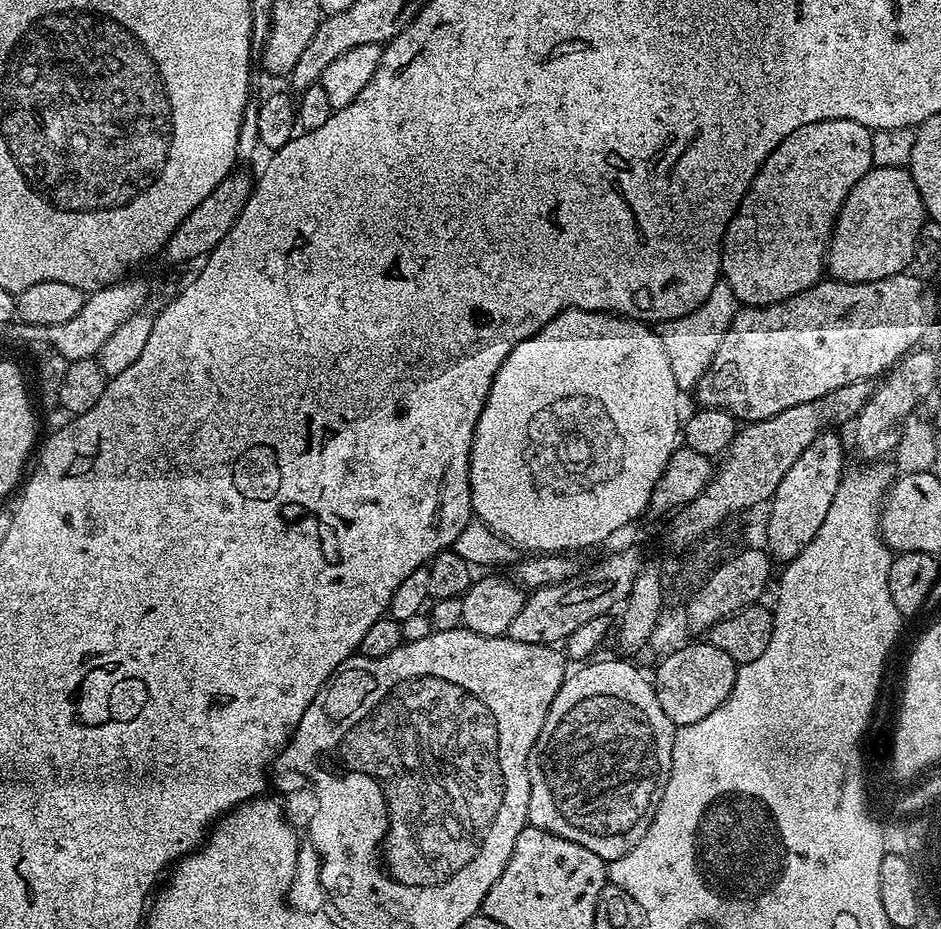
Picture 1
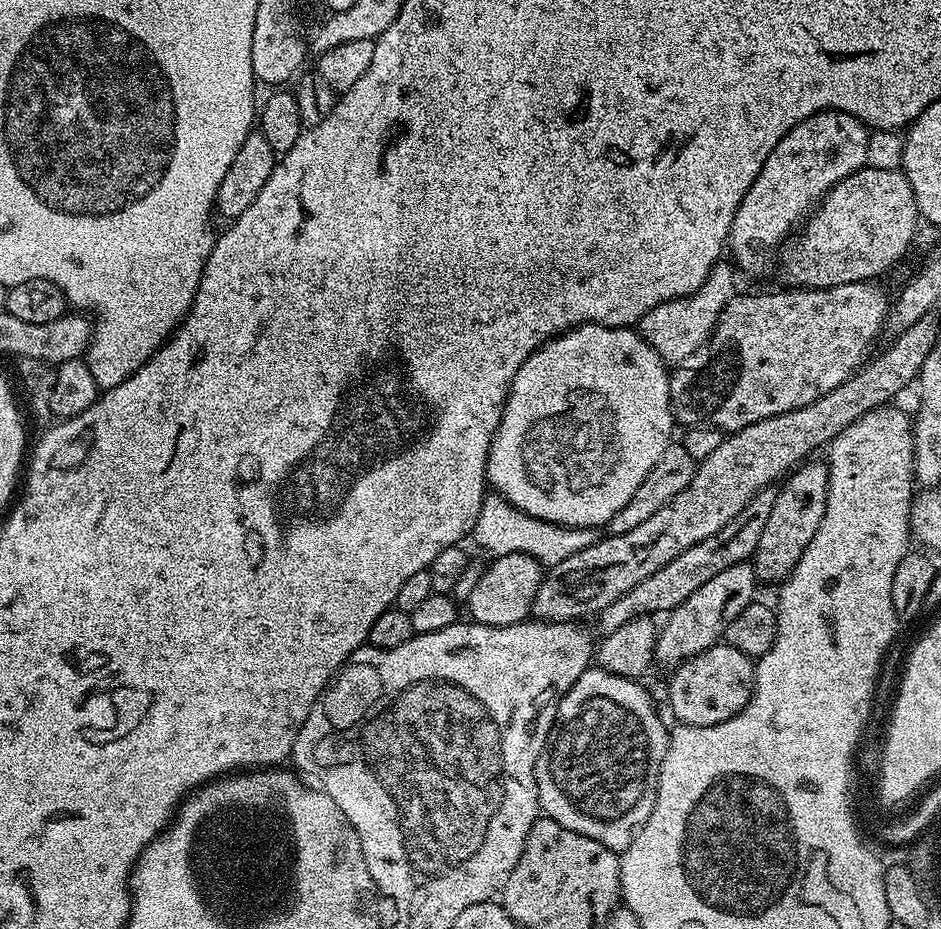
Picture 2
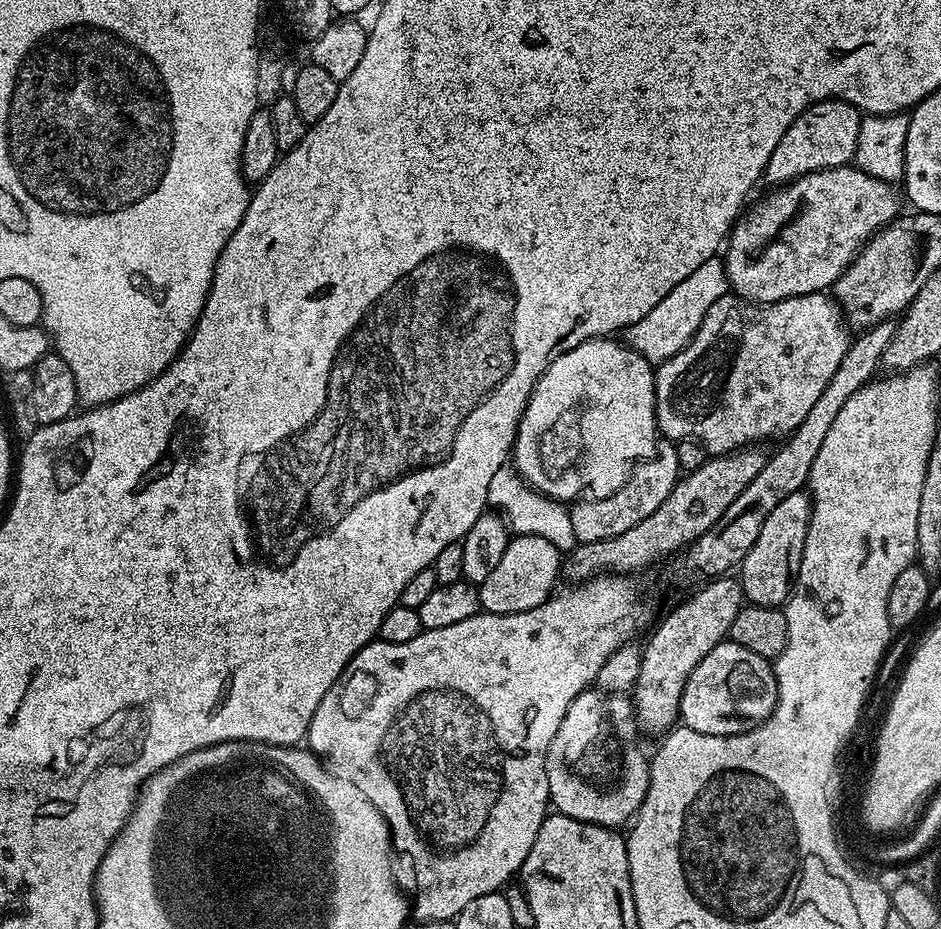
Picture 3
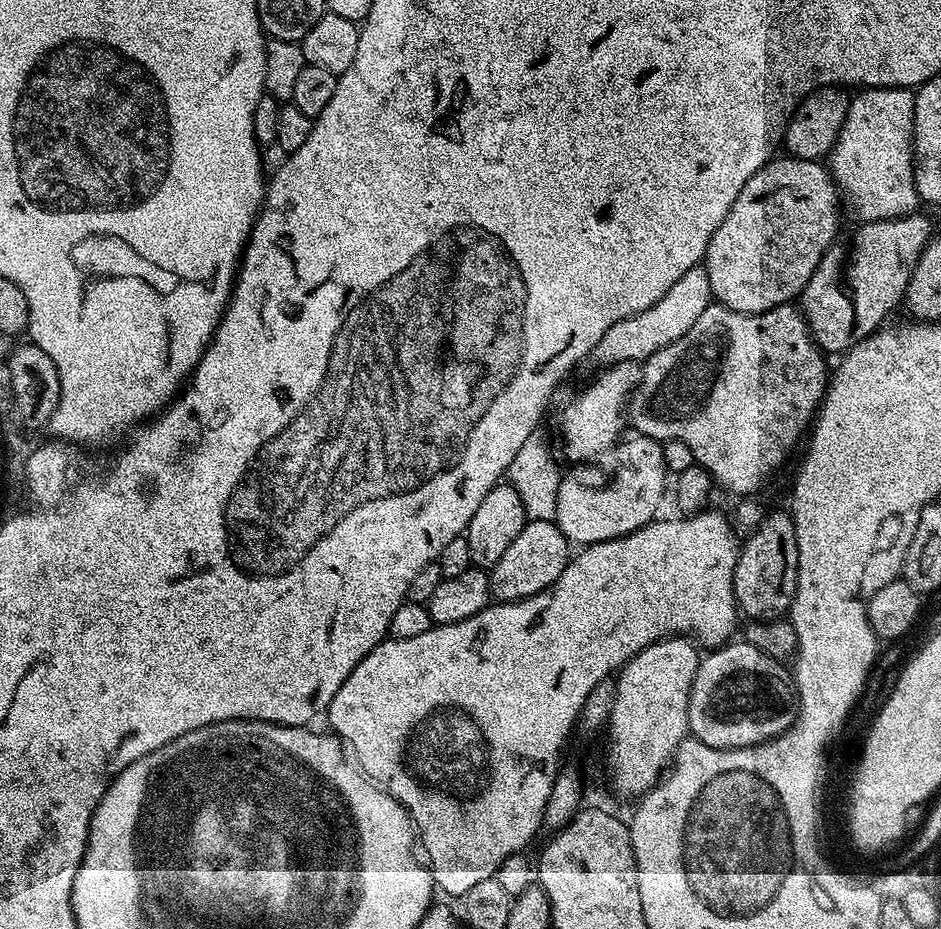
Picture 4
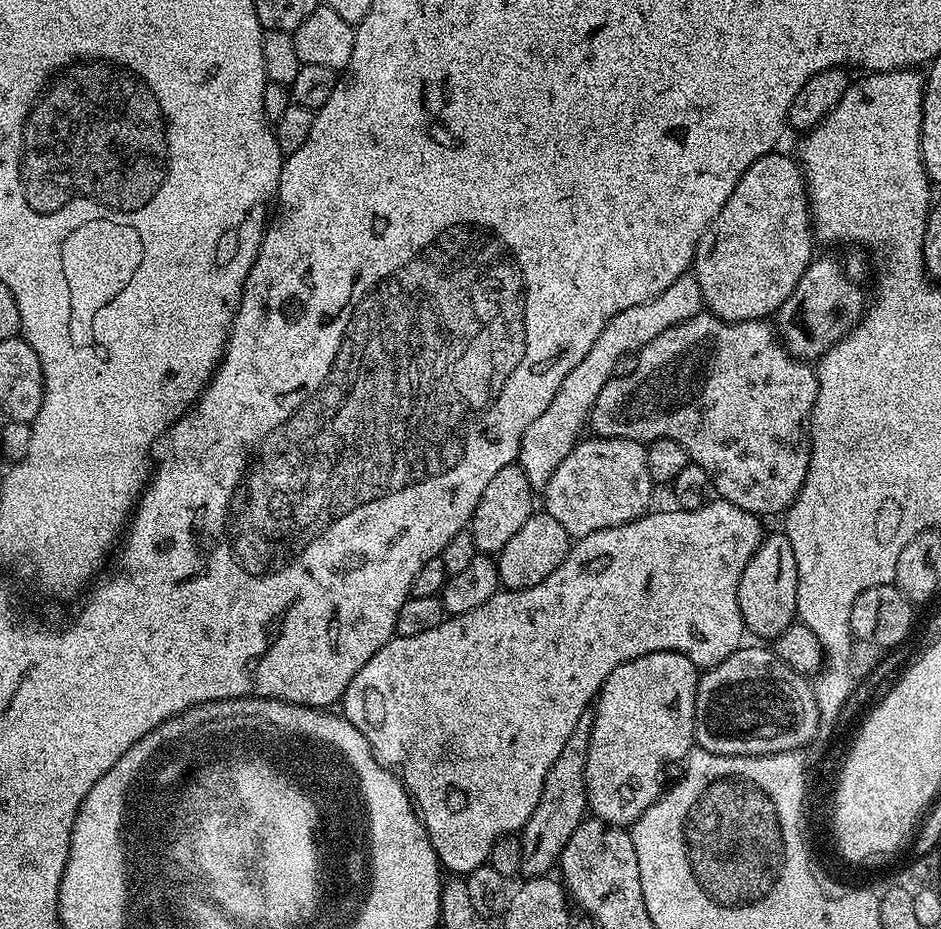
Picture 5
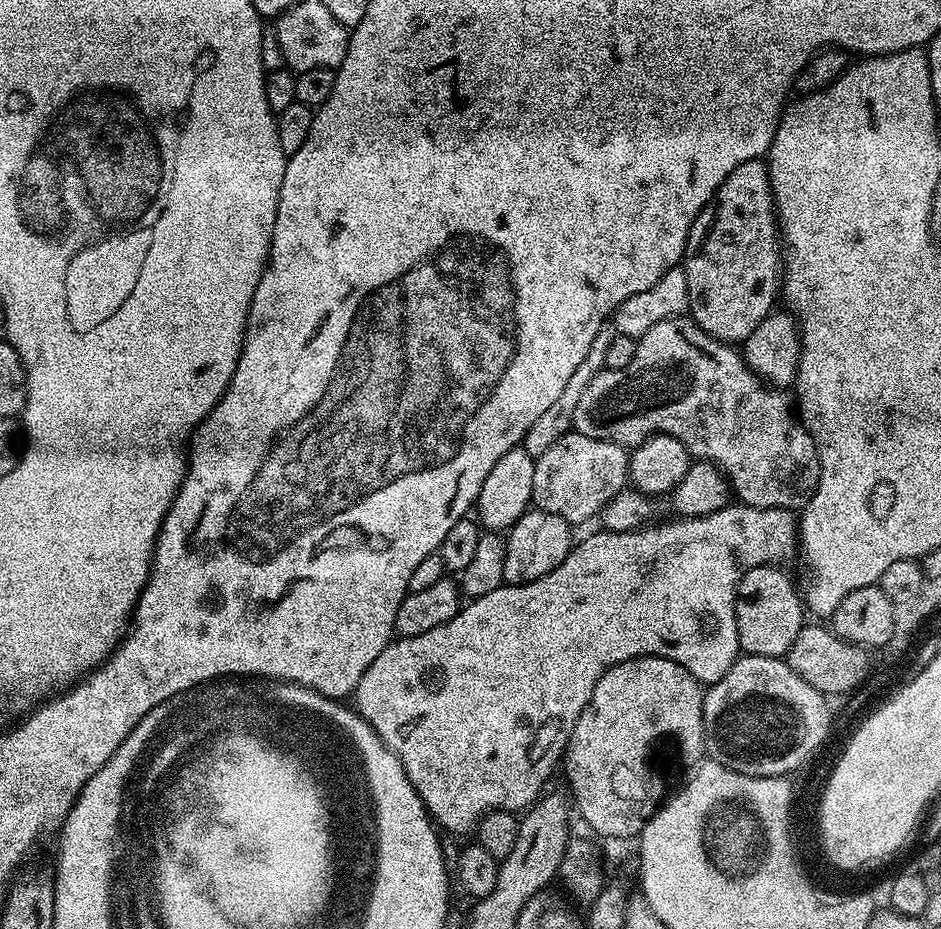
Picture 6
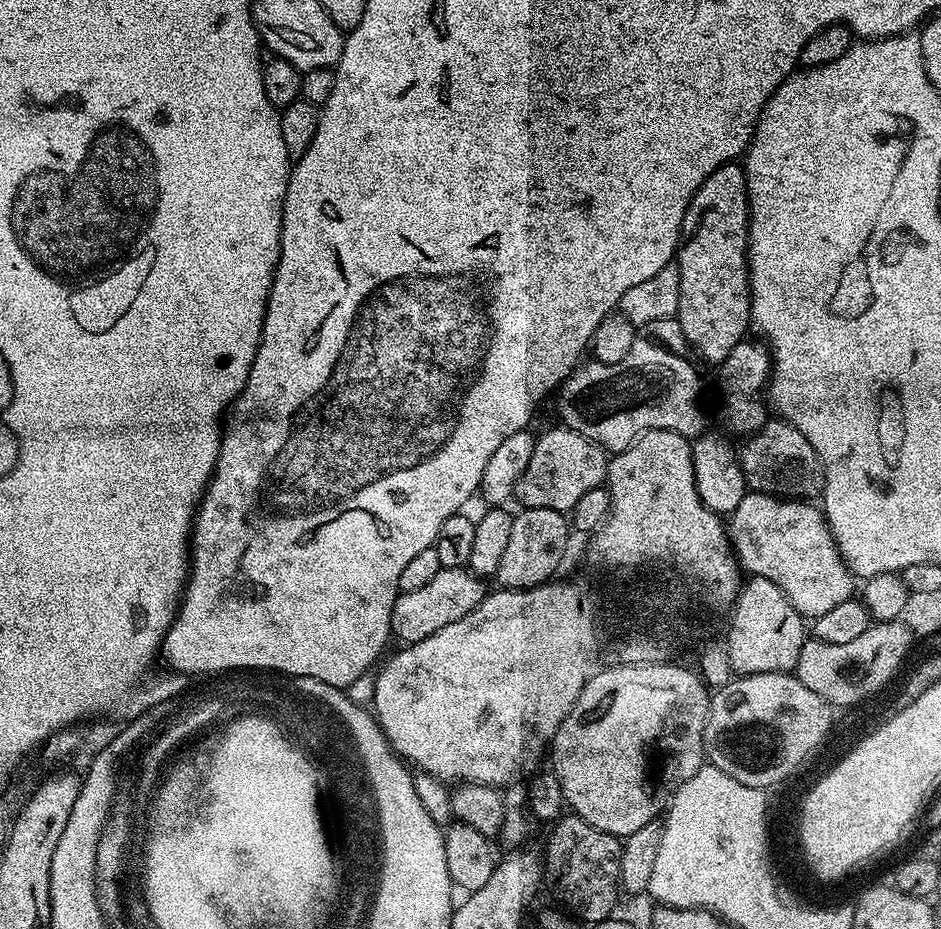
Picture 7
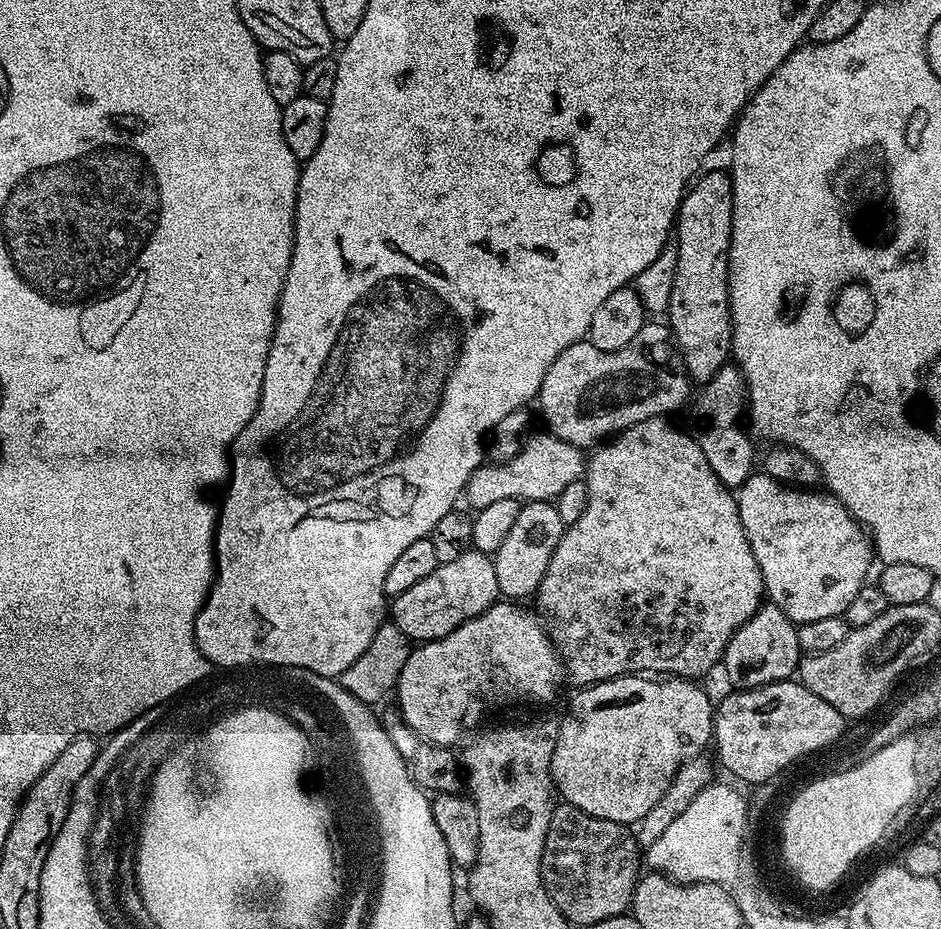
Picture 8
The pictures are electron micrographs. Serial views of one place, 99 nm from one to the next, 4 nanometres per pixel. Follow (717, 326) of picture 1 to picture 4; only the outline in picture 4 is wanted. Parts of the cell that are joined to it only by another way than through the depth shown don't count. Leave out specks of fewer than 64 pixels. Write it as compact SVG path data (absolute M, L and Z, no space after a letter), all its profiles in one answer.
M697 266L686 270L654 306L634 314L630 318L622 318L622 322L614 322L606 334L594 346L590 357L591 363L600 364L599 366L609 366L620 362L630 362L631 360L643 362L648 357L653 356L658 350L670 346L670 342L678 342L702 318L702 310L706 310L708 304L713 303L712 291L710 290L710 278L702 266Z

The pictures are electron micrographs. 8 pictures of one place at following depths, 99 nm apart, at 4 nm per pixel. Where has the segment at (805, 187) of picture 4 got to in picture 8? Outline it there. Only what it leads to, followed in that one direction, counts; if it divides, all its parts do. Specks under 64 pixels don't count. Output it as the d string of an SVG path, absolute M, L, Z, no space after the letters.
M727 171L706 172L684 193L684 201L676 213L674 243L678 262L674 270L674 290L670 290L670 306L666 313L671 339L679 355L680 352L684 355L683 371L687 372L689 381L697 385L714 378L722 365L729 363L732 351L732 315L728 309L732 177Z

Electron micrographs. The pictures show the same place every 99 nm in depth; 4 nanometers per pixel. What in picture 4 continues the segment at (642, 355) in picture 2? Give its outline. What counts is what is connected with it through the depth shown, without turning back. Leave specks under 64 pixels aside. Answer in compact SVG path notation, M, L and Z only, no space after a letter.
M609 367L601 371L601 376L589 386L585 392L580 392L564 408L564 417L560 420L560 436L564 439L564 456L568 462L588 462L601 452L607 453L621 439L620 431L626 428L626 401L629 397L628 380L620 376L620 372L611 372Z

